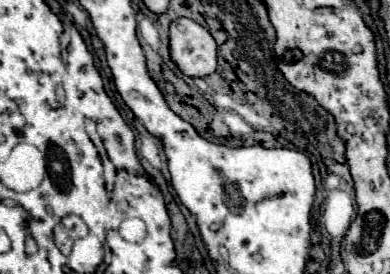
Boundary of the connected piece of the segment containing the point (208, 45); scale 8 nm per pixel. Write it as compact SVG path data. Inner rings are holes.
M186 17L170 22L170 56L186 76L208 76L216 70L216 40Z

